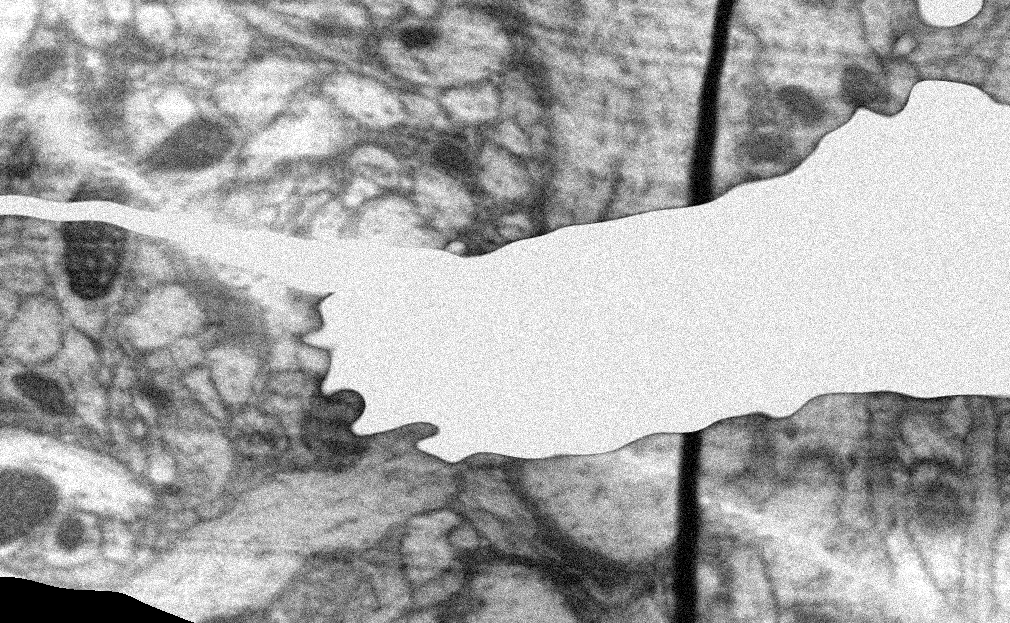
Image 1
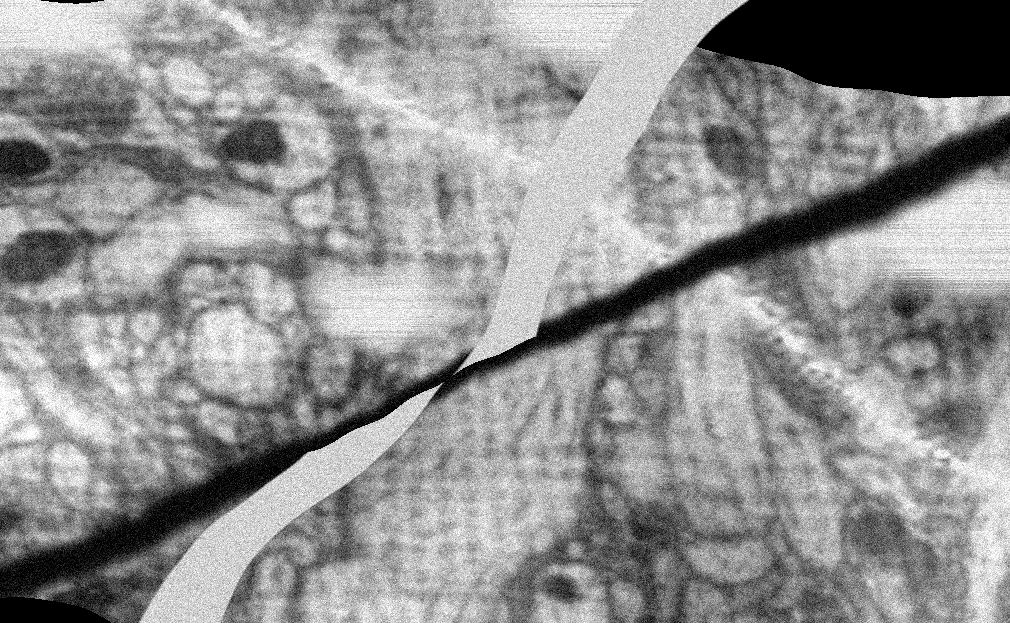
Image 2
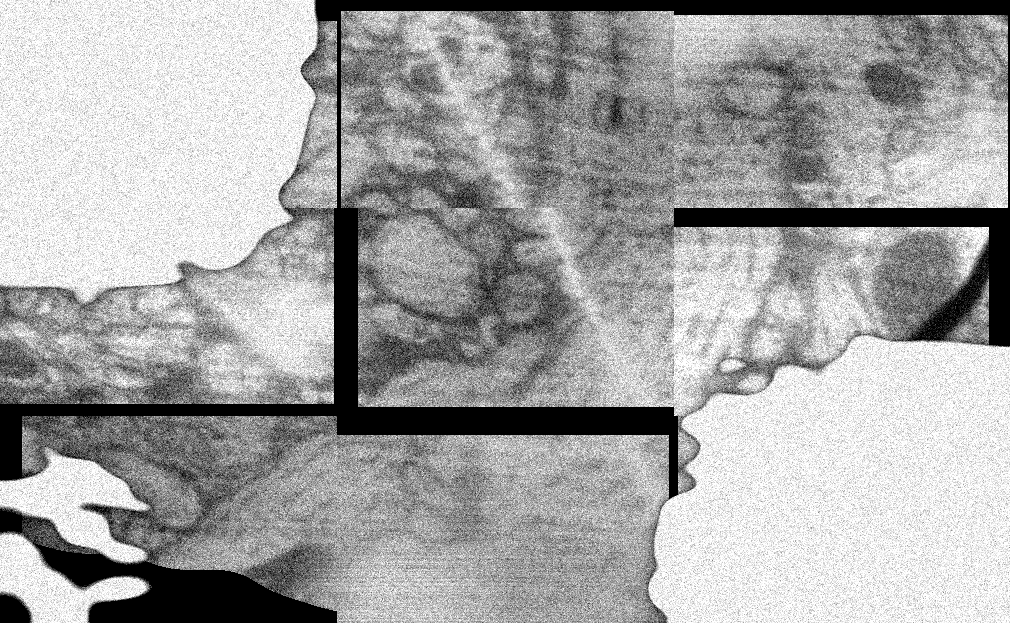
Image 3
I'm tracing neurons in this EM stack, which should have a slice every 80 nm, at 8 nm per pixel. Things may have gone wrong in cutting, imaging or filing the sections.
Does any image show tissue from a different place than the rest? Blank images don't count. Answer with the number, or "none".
none

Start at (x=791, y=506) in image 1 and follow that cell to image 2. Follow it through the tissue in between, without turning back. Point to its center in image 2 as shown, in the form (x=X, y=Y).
(x=725, y=565)

